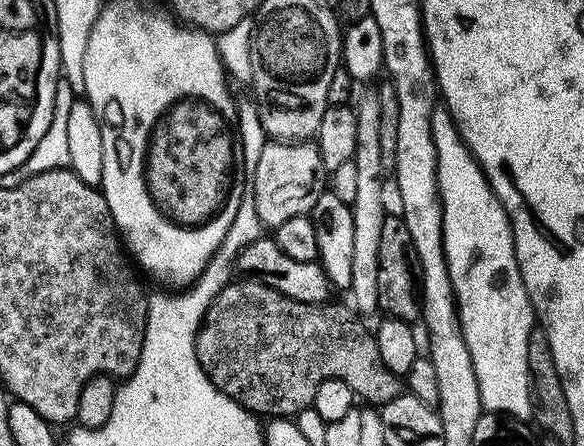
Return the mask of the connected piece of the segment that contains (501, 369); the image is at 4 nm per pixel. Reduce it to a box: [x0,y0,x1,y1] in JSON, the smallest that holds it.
[431,106,535,422]

